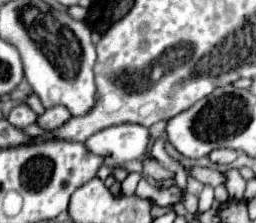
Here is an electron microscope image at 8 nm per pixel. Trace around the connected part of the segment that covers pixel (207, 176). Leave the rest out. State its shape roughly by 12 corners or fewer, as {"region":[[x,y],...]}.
{"region":[[192,166],[186,170],[202,184],[220,186],[224,174],[212,168]]}

